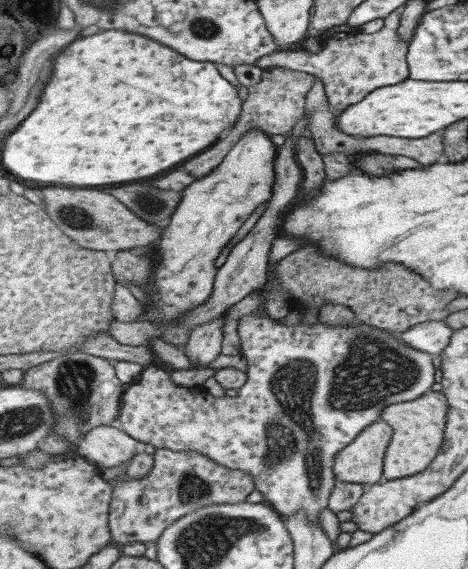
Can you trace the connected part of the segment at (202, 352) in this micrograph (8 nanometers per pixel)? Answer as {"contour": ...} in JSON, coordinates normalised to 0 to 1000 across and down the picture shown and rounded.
{"contour":[[[481,555],[455,559],[412,578],[395,617],[408,638],[447,640],[472,626],[481,596],[476,571],[481,571]]]}

